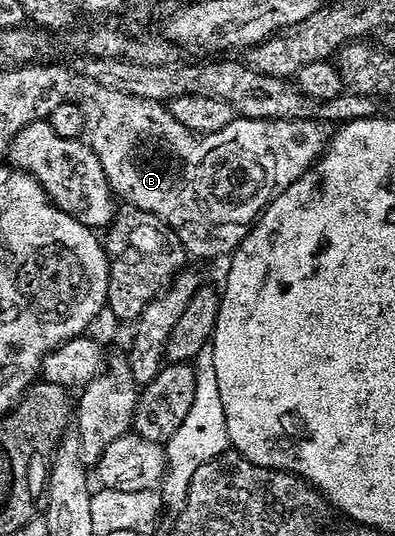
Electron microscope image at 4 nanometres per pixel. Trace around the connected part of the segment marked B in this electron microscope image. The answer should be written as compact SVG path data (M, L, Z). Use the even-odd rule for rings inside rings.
M82 75L80 80L64 80L64 84L68 84L68 96L64 96L64 99L68 103L80 105L83 110L84 132L87 141L94 152L98 154L98 160L102 163L103 173L106 174L108 184L111 185L113 191L119 197L121 195L126 198L125 201L135 209L150 212L159 217L179 238L185 251L198 258L214 258L222 254L226 256L234 252L237 245L244 240L257 217L267 208L269 202L277 197L282 190L290 187L305 170L315 164L319 156L323 154L330 139L330 132L327 132L316 118L280 120L272 118L252 119L238 116L222 127L221 130L212 132L192 131L170 114L165 103L106 88L106 86L98 84L90 77L88 77L88 84L84 84L85 78L86 76Z

